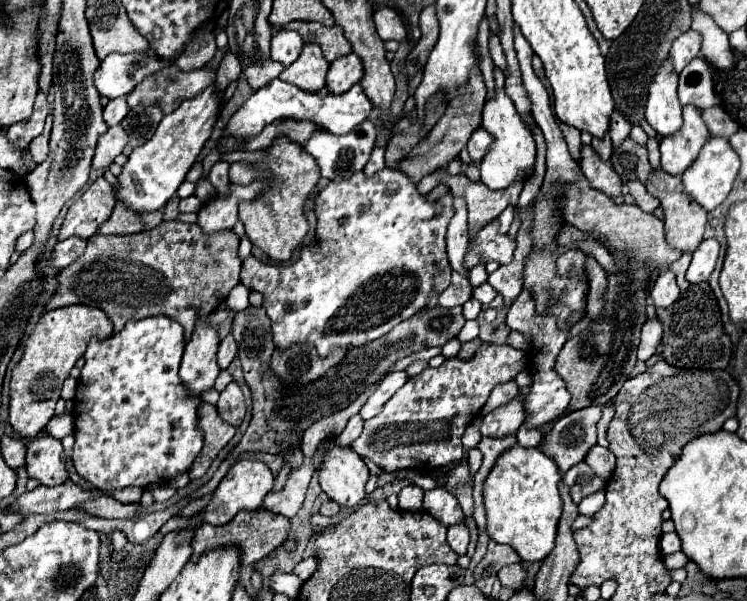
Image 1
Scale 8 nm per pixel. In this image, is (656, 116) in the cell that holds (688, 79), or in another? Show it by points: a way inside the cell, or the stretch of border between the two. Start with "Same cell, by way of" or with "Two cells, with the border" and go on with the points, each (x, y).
Two cells, with the border (678, 74), (677, 91), (678, 98), (681, 102), (682, 107)

